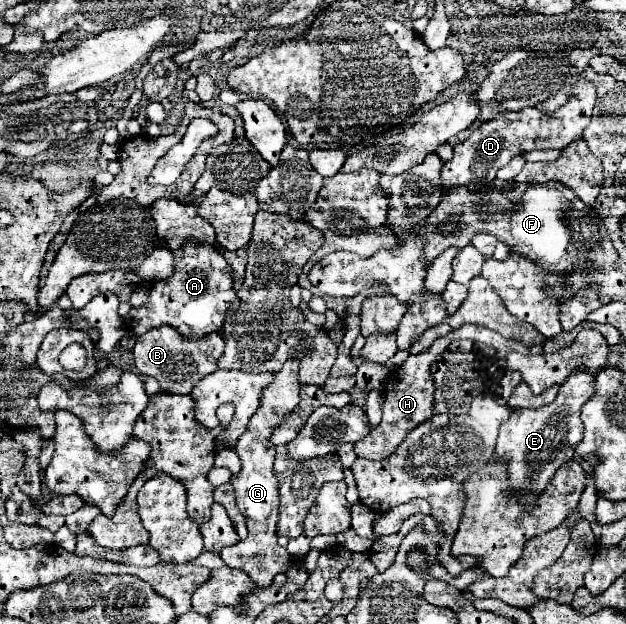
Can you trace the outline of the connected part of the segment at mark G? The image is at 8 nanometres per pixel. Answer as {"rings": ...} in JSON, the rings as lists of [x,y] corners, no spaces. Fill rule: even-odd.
{"rings":[[[286,362],[282,372],[274,376],[270,386],[266,386],[262,390],[260,408],[254,412],[246,432],[242,434],[242,438],[234,446],[236,454],[240,456],[242,468],[230,480],[230,484],[232,484],[234,494],[236,494],[236,506],[238,506],[240,514],[246,518],[248,536],[246,536],[246,540],[224,548],[220,552],[220,556],[230,568],[246,570],[250,574],[250,578],[254,578],[254,582],[260,588],[270,586],[272,578],[276,574],[286,572],[292,566],[292,556],[288,554],[286,548],[278,546],[278,538],[274,534],[274,526],[278,522],[278,482],[276,482],[276,476],[272,472],[276,448],[270,444],[270,434],[272,434],[274,426],[278,422],[282,422],[286,418],[286,414],[290,414],[290,410],[294,410],[298,406],[298,392],[300,392],[298,368],[292,362]],[[278,386],[292,386],[292,388],[278,390]],[[278,394],[284,394],[284,396],[278,396]]]}

